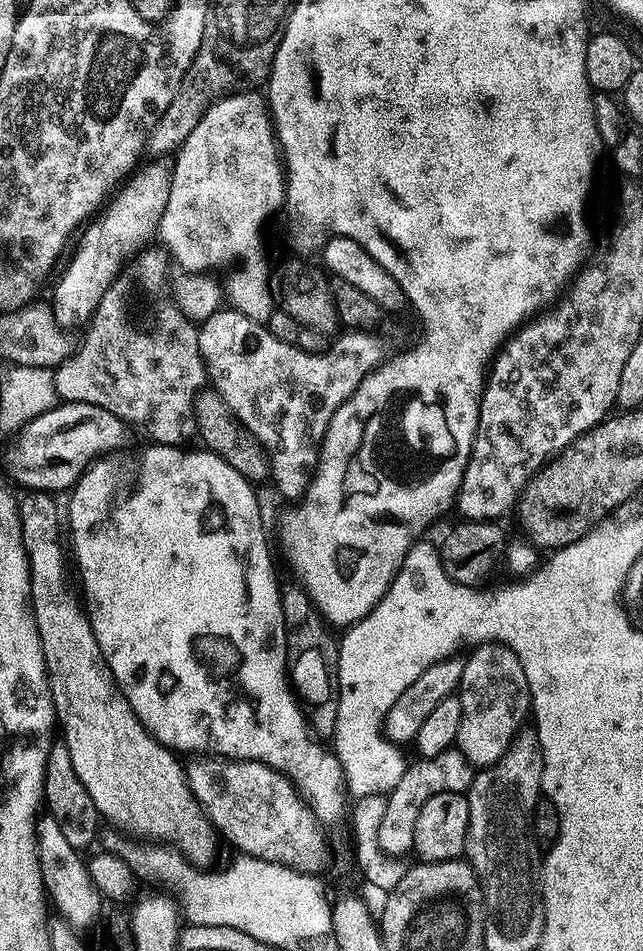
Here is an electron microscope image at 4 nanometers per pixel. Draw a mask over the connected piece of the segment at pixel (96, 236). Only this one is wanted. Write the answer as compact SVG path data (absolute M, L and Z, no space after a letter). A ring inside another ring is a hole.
M167 163L152 164L154 165L144 169L135 178L133 184L123 185L125 188L117 200L112 205L107 205L109 208L104 218L87 230L68 264L68 269L61 274L60 281L52 292L52 300L50 299L53 321L60 328L70 330L87 325L98 302L102 302L102 294L106 294L113 280L120 275L121 268L141 251L142 246L149 243L147 240L151 236L157 235L160 219L166 210L172 173Z

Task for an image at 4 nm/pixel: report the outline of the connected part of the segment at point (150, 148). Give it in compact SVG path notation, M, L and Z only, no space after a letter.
M214 42L209 48L202 49L204 52L201 50L197 52L200 60L196 57L193 60L196 68L190 66L188 73L182 78L181 88L174 95L174 100L170 102L170 106L166 106L162 118L158 118L158 122L148 132L146 152L147 155L154 156L152 158L168 158L179 152L186 138L190 138L194 126L202 122L202 114L206 114L208 107L233 87L232 83L237 83L238 77L234 75L234 66L230 66L228 59L214 58L214 56L222 56L222 50L214 50Z

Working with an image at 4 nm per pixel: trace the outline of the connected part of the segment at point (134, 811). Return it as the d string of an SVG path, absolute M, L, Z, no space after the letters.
M33 491L25 500L19 501L20 509L20 541L23 544L24 555L28 559L28 581L30 582L30 590L28 591L30 603L32 605L32 618L36 621L36 633L40 639L40 650L44 659L44 668L48 671L48 689L52 692L52 704L56 707L56 719L59 727L64 727L62 739L64 745L70 750L70 762L74 762L74 774L78 774L78 782L82 782L82 786L86 786L86 794L90 794L90 798L94 798L94 806L100 811L101 817L105 821L116 822L119 829L131 830L133 833L139 834L144 838L153 838L162 842L167 842L180 849L193 864L197 866L208 866L211 862L216 850L216 840L218 841L218 833L212 827L212 823L201 810L200 804L197 803L192 791L188 786L188 778L182 764L179 764L177 753L171 748L166 748L159 744L149 732L142 726L142 722L134 714L134 710L130 706L130 702L126 702L126 698L120 693L120 687L116 684L116 679L112 677L110 666L104 660L102 650L98 646L98 642L92 633L92 627L88 621L87 611L82 603L81 597L72 593L72 588L68 585L68 568L64 565L64 552L66 556L66 548L60 545L60 528L62 532L62 516L56 513L56 504L51 495L47 492Z

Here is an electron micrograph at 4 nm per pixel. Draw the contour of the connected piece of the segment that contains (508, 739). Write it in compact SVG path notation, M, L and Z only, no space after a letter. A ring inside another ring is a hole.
M478 644L471 652L467 655L458 689L461 721L458 722L454 744L473 769L483 770L497 764L515 743L525 727L524 719L527 721L532 711L532 695L526 682L524 664L518 662L505 644Z

